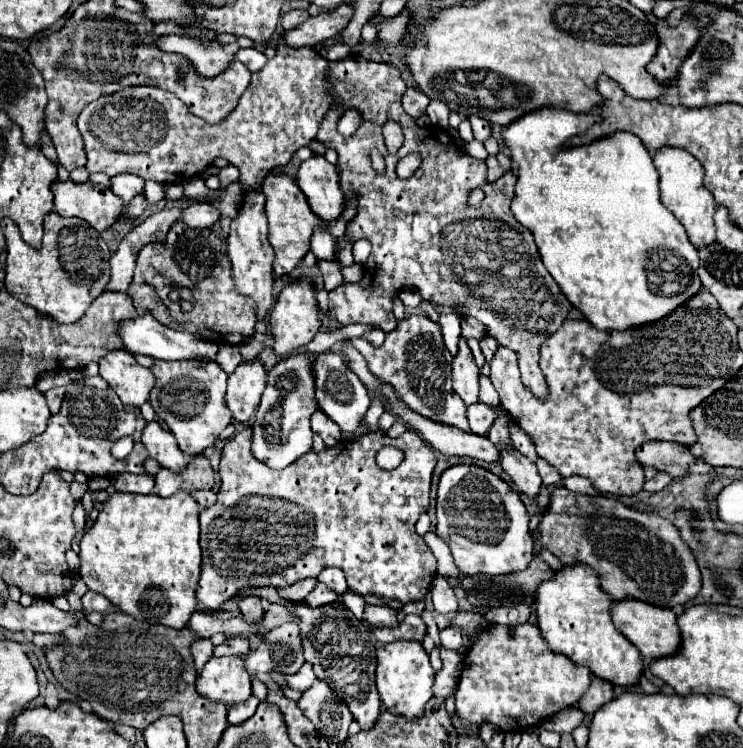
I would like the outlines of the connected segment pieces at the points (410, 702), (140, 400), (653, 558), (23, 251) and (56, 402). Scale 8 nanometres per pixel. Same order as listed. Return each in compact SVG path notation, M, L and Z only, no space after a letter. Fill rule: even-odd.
M391 642L385 644L383 648L377 650L377 692L379 692L379 700L381 700L381 708L391 712L391 714L399 714L403 718L419 718L425 712L425 702L433 696L433 680L435 680L435 672L429 664L429 656L423 650L423 646L419 642Z
M113 350L101 358L99 374L125 404L133 406L145 404L151 388L155 386L153 372L137 364L135 356L127 350Z
M557 488L535 538L563 564L591 566L613 600L635 598L659 608L675 608L685 606L701 590L699 566L679 530L669 520L627 508L613 496L589 498ZM553 534L555 538L551 538Z
M51 212L45 216L43 224L43 246L33 250L21 240L21 234L11 220L3 220L1 226L7 240L5 288L9 294L59 324L73 324L83 318L89 304L105 292L109 282L107 262L111 252L101 234L79 218L63 218L57 212Z
M51 388L49 392L45 392L45 400L47 400L47 406L49 406L51 414L59 412L63 396L65 396L65 388Z

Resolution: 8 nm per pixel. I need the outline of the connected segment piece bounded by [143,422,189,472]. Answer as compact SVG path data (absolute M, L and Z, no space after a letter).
M149 422L145 426L143 444L149 456L171 472L183 472L189 466L189 456L179 450L173 434L163 430L157 422Z

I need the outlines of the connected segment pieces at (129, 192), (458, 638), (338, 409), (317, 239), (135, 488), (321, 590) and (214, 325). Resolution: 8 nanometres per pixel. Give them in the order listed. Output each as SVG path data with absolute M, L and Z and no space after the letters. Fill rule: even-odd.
M121 174L111 178L113 194L117 194L125 204L129 204L131 198L135 198L137 194L143 194L143 186L145 186L145 180L133 174Z
M451 624L451 626L447 626L447 628L441 630L441 644L443 644L445 648L457 650L457 648L461 646L461 642L463 642L463 632L461 632L459 626Z
M331 354L331 376L315 376L315 388L317 388L315 398L317 398L319 410L323 410L323 414L327 414L345 432L353 432L359 426L359 422L363 420L363 416L371 404L367 388L349 370L349 366L341 354Z
M319 228L319 230L313 234L313 238L311 238L311 252L313 252L319 260L337 262L335 240L333 240L333 236L329 236L323 228Z
M119 474L113 478L113 484L119 492L135 492L135 494L151 494L153 478L147 474Z
M317 584L315 590L305 598L305 604L315 608L315 606L327 606L327 604L333 604L333 602L339 602L339 594L335 594L335 590L329 590L327 586L323 584Z
M181 220L175 222L163 242L147 244L141 248L135 278L127 292L131 294L139 314L155 314L155 320L159 320L163 326L199 334L215 344L241 344L255 334L255 304L251 302L251 298L243 298L243 294L235 290L231 278L231 260L227 256L227 242L215 236L213 230L195 230ZM183 302L187 302L189 308L183 308Z

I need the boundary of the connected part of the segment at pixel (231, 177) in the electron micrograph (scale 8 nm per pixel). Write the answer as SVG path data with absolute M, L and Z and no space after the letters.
M227 166L227 168L223 168L223 170L219 170L219 182L221 182L221 188L219 190L223 190L223 188L227 188L231 182L237 182L239 180L239 170L235 168L235 166Z

